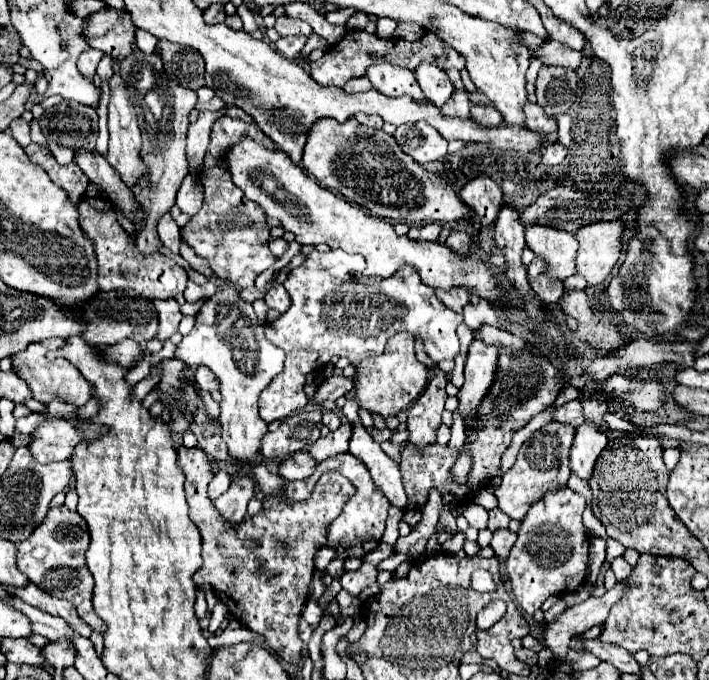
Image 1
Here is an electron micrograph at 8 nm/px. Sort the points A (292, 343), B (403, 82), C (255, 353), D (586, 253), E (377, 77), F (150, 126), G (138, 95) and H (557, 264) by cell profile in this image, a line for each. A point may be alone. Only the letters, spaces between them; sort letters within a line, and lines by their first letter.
A
B E
C
D
F G
H

